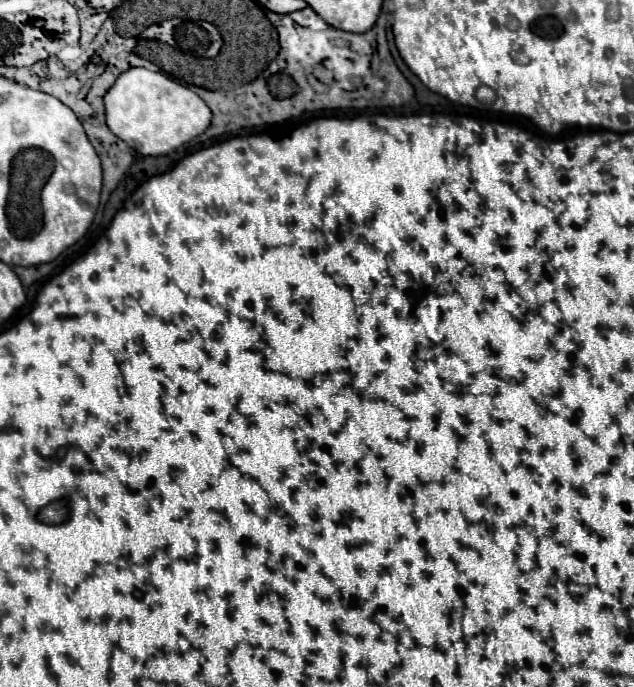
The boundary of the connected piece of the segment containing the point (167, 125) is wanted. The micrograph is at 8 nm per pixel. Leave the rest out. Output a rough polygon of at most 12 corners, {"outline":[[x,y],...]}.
{"outline":[[122,72],[108,128],[142,156],[202,134],[212,112],[168,74]]}

